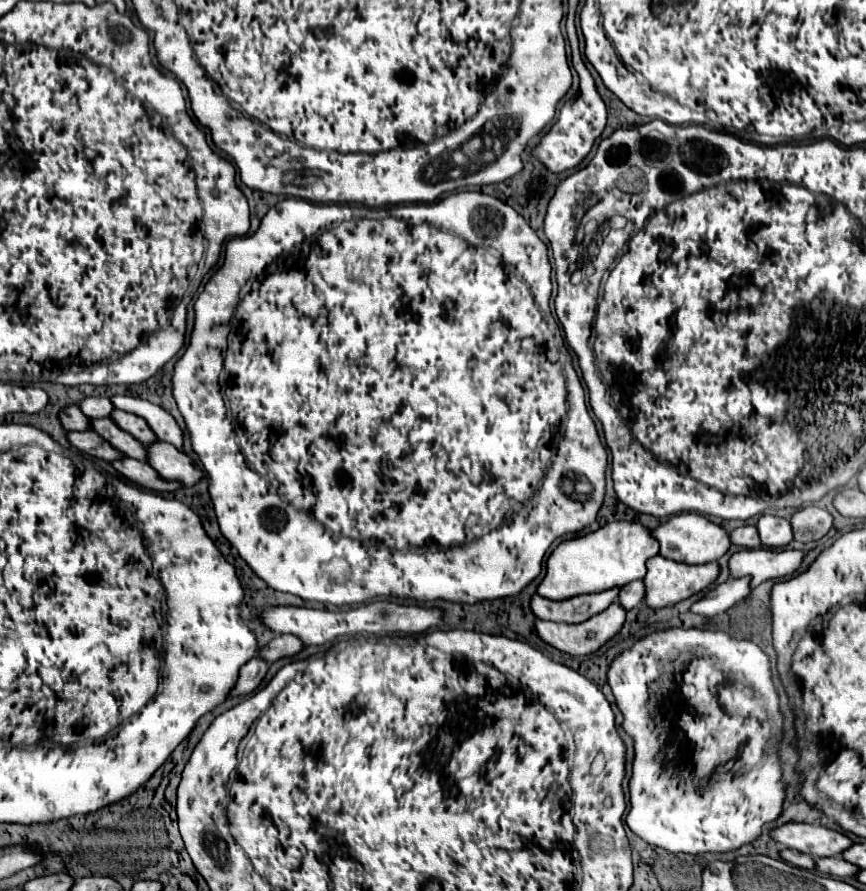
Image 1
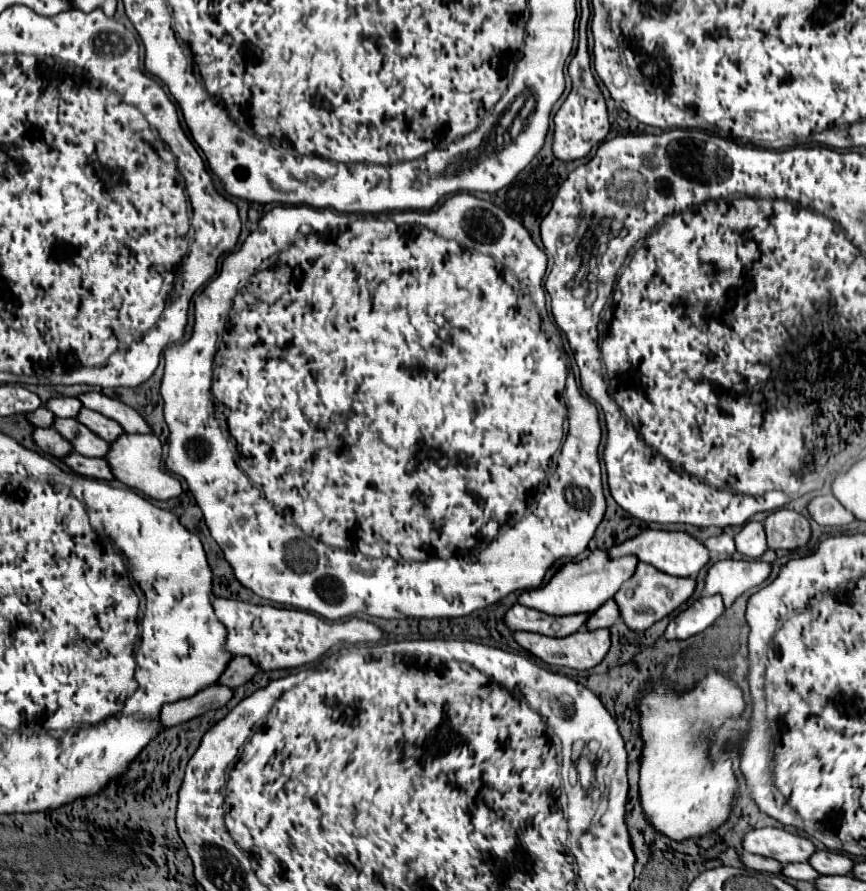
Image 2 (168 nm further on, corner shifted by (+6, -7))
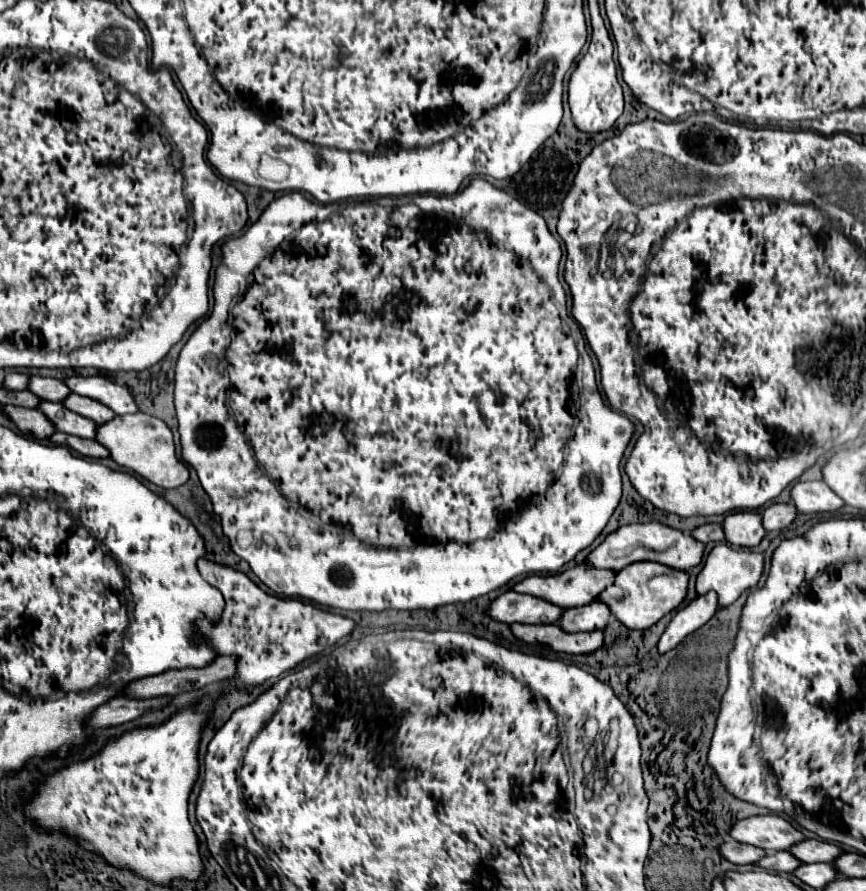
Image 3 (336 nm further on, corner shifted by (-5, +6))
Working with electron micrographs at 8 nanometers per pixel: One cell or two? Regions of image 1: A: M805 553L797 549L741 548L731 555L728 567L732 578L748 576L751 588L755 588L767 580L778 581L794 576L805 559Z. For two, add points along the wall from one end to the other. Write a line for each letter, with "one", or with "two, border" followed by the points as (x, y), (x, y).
A: one

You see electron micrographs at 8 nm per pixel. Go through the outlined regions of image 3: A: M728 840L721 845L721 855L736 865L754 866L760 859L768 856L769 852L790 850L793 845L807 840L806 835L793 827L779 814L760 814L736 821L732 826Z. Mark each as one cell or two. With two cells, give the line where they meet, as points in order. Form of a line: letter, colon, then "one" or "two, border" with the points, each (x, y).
A: two, border (731, 838), (744, 843), (754, 844), (768, 852)

